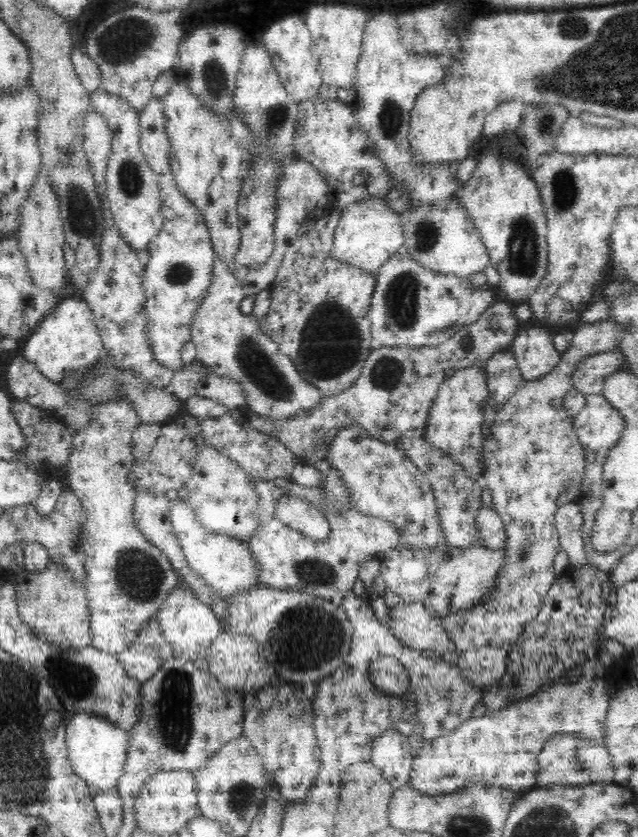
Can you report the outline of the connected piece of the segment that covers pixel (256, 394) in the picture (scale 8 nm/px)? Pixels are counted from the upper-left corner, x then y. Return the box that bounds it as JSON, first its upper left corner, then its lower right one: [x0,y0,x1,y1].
[191,255,323,422]

